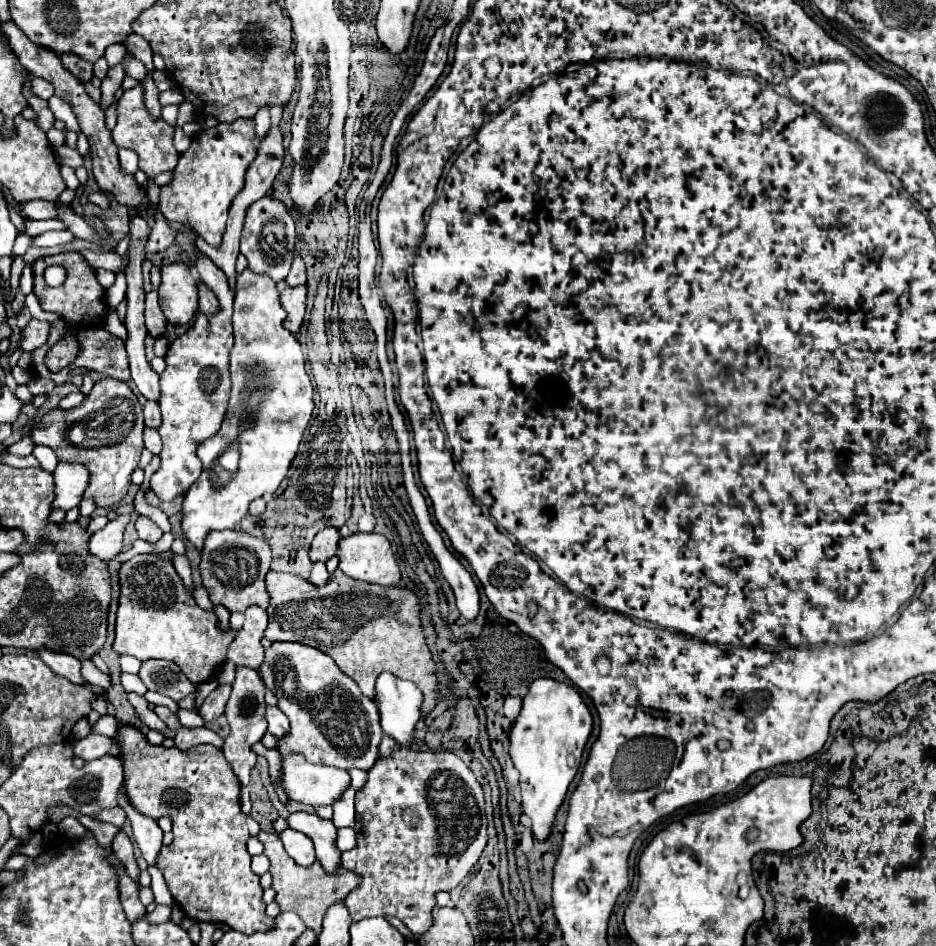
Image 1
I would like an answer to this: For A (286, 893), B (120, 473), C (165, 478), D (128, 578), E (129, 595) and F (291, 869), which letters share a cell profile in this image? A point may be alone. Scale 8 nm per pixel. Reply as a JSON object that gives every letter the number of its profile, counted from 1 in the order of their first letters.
{"A":1,"B":2,"C":3,"D":4,"E":4,"F":1}

